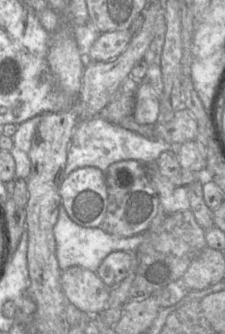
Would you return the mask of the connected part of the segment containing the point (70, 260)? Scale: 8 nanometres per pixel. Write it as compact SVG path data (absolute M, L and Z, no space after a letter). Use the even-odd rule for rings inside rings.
M60 203L57 222L54 226L56 255L61 271L71 266L81 266L96 272L102 261L113 251L134 252L144 241L144 233L131 237L114 236L101 227L84 227L75 223Z

